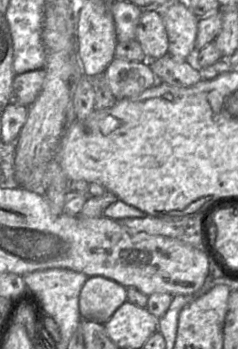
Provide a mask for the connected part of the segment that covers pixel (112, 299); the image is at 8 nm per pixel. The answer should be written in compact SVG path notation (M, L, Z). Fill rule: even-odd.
M103 276L89 277L79 296L81 318L105 324L126 301L126 287Z

